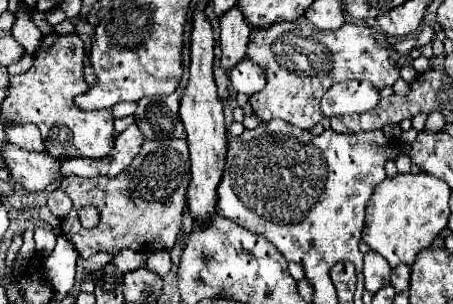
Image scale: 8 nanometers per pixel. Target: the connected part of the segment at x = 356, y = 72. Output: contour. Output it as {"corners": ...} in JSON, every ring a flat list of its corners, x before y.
{"corners":[[305,17,273,23,271,27,251,31,247,57,267,75,265,89,249,97,255,115,263,123,283,119,301,129,311,129,323,119,319,99,333,83,357,79,373,83,375,89,383,89,399,79,399,67,389,61,389,51,363,25,345,23,337,31,321,31]]}

